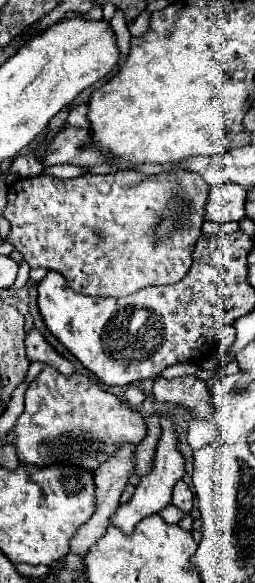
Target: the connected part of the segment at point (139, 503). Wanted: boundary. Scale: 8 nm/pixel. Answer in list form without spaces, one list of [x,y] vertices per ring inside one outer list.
[[[163,416],[161,418],[161,438],[159,438],[159,444],[157,444],[157,456],[155,456],[155,468],[149,476],[141,478],[141,482],[137,484],[135,488],[135,494],[131,496],[129,502],[125,504],[119,504],[117,512],[111,516],[109,524],[119,528],[121,532],[125,534],[131,534],[135,524],[141,522],[143,518],[151,516],[151,514],[157,514],[161,508],[165,508],[169,502],[171,502],[171,492],[173,492],[173,486],[177,484],[177,480],[183,478],[185,474],[185,464],[183,464],[183,456],[181,452],[177,450],[177,438],[175,438],[175,430],[173,430],[173,424],[171,424],[171,418],[169,416]]]

